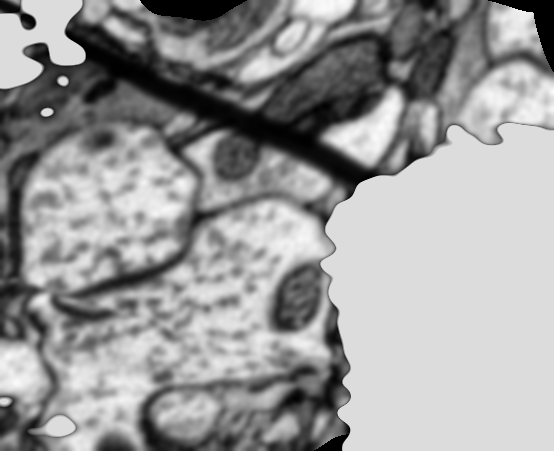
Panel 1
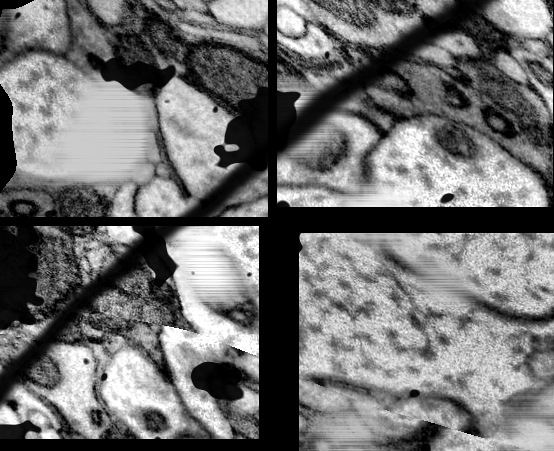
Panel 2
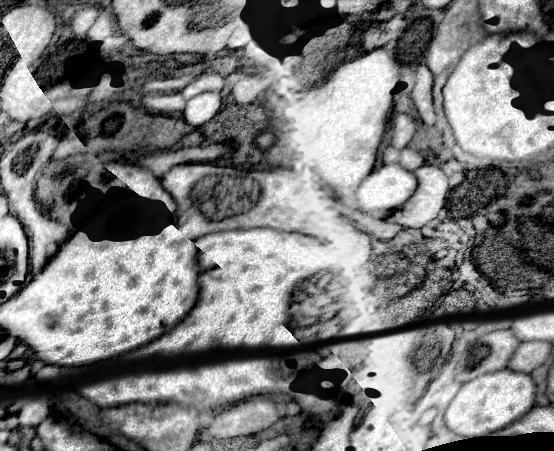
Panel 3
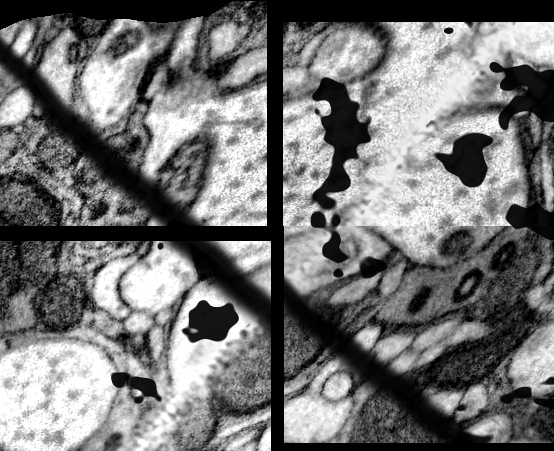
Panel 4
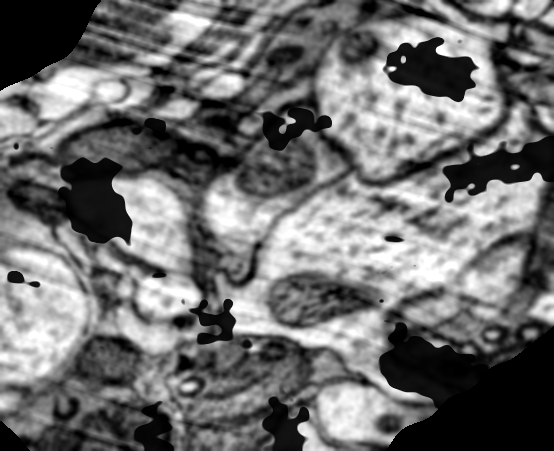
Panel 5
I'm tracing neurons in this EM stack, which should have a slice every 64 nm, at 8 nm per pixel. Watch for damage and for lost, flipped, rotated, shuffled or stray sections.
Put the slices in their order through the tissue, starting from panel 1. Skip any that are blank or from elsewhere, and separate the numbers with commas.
1, 4, 2, 5, 3

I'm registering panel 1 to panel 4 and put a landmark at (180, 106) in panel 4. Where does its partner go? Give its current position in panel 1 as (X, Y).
(298, 359)

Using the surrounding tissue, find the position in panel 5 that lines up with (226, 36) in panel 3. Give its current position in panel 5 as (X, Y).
(157, 57)

